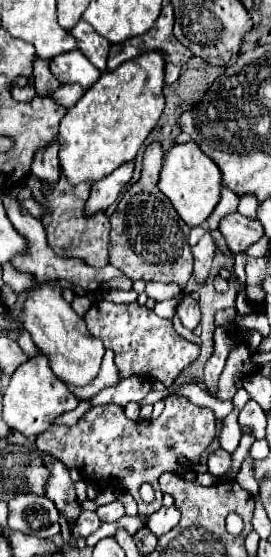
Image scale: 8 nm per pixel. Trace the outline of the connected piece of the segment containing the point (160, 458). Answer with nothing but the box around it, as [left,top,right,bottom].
[35,396,216,516]

